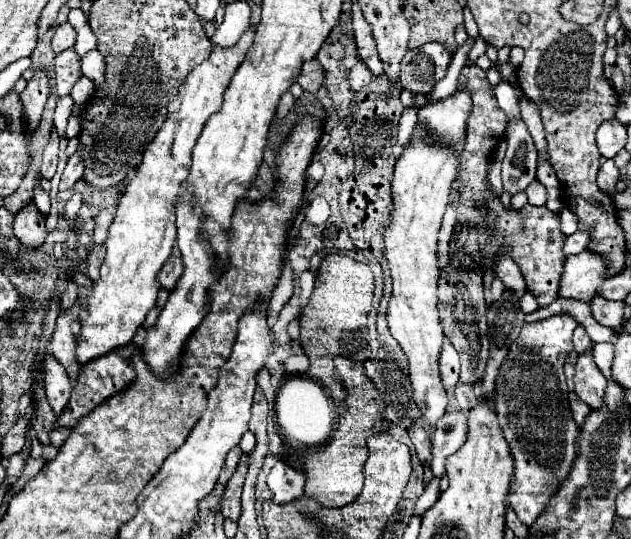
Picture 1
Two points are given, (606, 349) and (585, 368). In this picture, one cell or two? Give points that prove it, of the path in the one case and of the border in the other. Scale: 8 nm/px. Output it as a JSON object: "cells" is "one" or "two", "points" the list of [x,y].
{"cells":"two","points":[[593,348],[594,361],[596,362],[598,369],[602,372],[602,375],[604,375],[604,377],[609,382]]}

